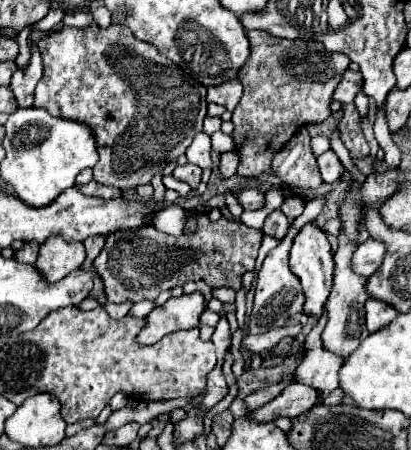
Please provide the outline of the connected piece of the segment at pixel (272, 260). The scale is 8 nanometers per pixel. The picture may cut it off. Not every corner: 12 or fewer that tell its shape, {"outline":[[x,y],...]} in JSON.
{"outline":[[329,194],[307,200],[289,234],[257,274],[249,332],[283,326],[303,312],[305,292],[291,274],[295,232],[317,218]]}

